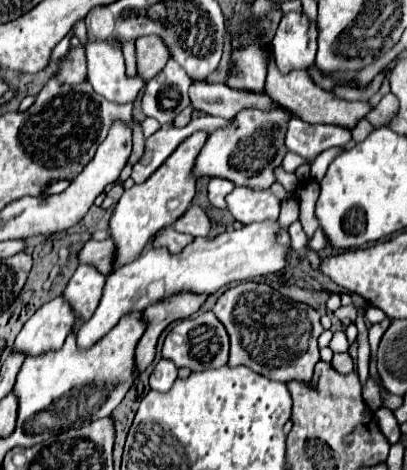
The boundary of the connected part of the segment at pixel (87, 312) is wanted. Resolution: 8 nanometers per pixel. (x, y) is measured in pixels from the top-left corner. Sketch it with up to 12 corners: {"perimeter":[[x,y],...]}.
{"perimeter":[[81,264],[63,296],[89,320],[103,296],[105,276]]}

